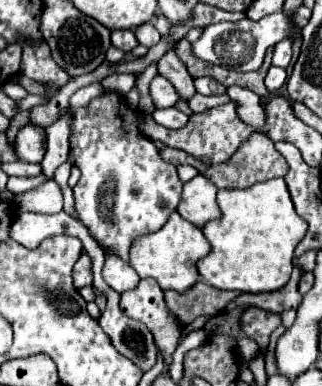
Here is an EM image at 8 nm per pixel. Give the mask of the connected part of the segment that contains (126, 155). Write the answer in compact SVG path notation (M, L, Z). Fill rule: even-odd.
M104 92L82 108L68 106L60 110L60 116L64 114L72 116L68 160L82 172L82 178L74 186L74 210L78 214L78 220L90 230L90 236L98 242L100 248L110 250L112 254L128 262L132 242L140 236L156 232L162 224L166 224L166 220L178 206L182 196L182 182L178 178L176 166L162 160L160 150L142 132L144 114L132 110L126 98L118 92Z

